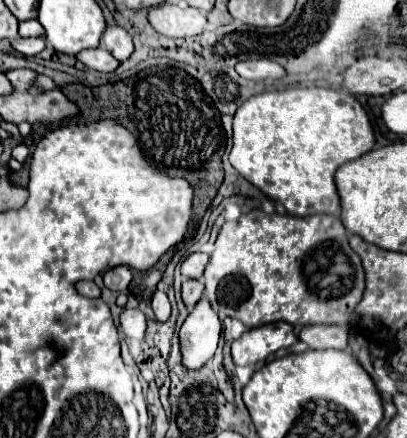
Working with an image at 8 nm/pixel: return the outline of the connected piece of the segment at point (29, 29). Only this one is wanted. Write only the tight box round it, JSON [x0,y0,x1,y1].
[20,20,44,38]

